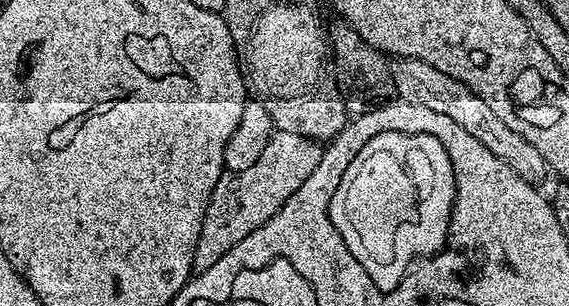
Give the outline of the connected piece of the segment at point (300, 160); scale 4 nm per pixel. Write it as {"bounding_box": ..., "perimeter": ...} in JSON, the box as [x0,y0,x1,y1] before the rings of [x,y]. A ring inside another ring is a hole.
{"bounding_box":[194,130,322,271],"perimeter":[[[277,130],[271,140],[267,140],[267,148],[263,148],[259,160],[255,160],[251,168],[222,174],[203,216],[203,228],[195,248],[194,271],[211,268],[211,264],[223,260],[225,253],[235,248],[239,240],[247,240],[255,228],[265,226],[267,220],[274,218],[285,201],[301,187],[303,180],[315,172],[322,153],[322,147],[313,139]]]}

